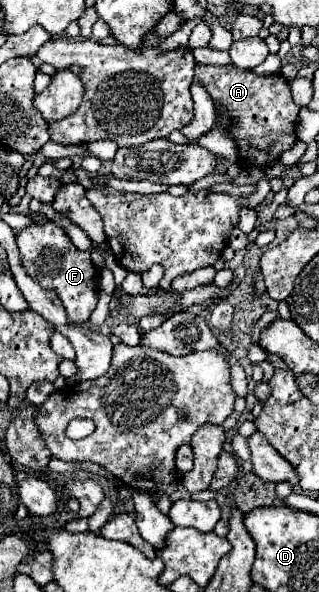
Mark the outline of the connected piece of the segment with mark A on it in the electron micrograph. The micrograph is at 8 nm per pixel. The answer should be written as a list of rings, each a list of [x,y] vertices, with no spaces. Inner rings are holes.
[[[196,64],[194,66],[194,82],[200,82],[208,90],[208,94],[210,94],[210,98],[214,102],[216,120],[220,118],[222,110],[228,112],[226,132],[236,142],[238,158],[240,158],[240,164],[244,168],[268,168],[280,158],[282,152],[290,150],[296,144],[296,126],[298,126],[300,108],[292,102],[290,86],[288,86],[288,80],[284,76],[280,76],[280,74],[258,76],[252,70],[242,70],[242,68],[236,68],[234,64],[226,64],[226,66]]]

